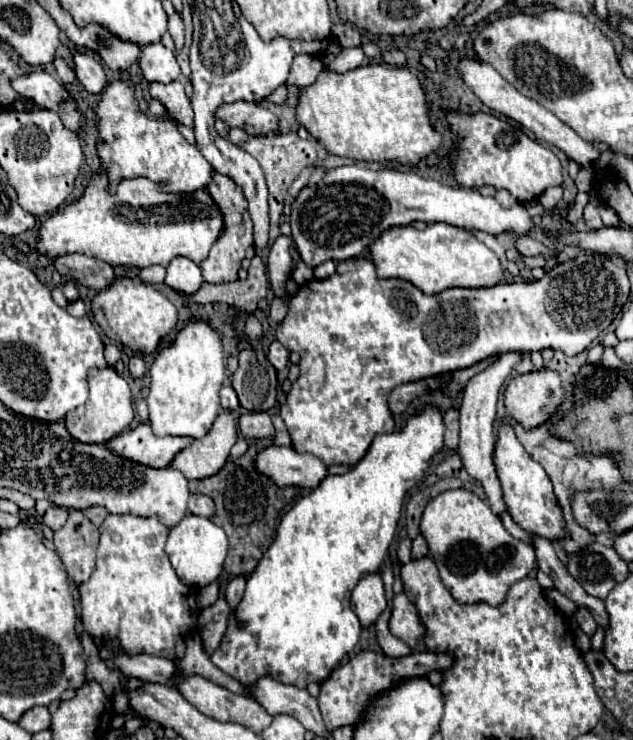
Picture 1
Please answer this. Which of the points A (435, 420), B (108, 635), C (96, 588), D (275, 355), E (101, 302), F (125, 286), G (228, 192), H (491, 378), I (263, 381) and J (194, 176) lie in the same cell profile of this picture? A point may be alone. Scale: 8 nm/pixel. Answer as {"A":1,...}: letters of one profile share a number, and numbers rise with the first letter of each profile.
{"A":1,"B":2,"C":2,"D":3,"E":4,"F":4,"G":5,"H":6,"I":7,"J":8}

